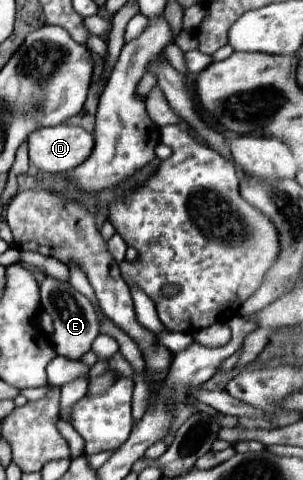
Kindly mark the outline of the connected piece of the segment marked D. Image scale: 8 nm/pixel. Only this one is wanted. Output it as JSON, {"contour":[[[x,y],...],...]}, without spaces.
{"contour":[[[58,124],[28,136],[28,154],[40,172],[62,174],[80,166],[94,150],[94,136],[80,126]]]}

